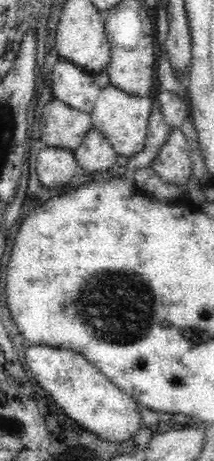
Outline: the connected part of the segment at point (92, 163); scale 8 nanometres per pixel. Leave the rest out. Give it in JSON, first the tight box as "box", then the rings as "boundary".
{"box":[74,125,117,171],"boundary":[[[94,125],[83,142],[74,150],[78,164],[85,171],[105,171],[117,163],[117,151]]]}

